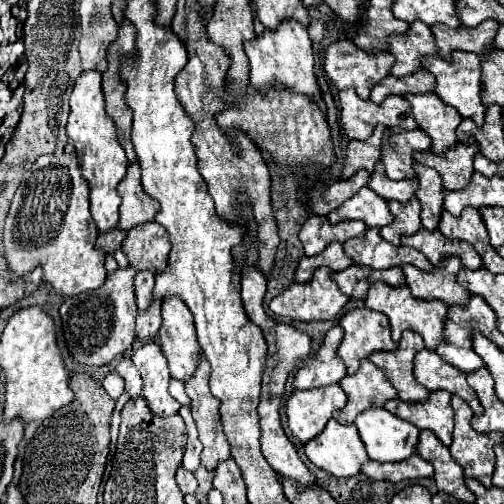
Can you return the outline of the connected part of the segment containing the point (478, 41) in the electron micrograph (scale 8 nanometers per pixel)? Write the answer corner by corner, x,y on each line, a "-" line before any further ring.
486,20
482,24
478,24
476,28
448,28
444,24
436,24
432,26
432,32
436,36
436,44
438,44
438,52
442,58
448,58
448,54
456,52
456,50
464,50
464,52
474,52
478,56
486,56
490,52
494,52
494,36
498,30
498,22
496,20

